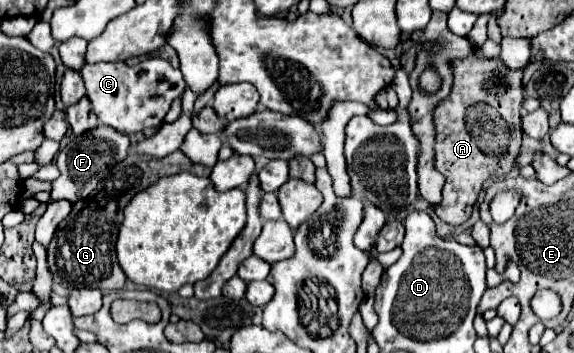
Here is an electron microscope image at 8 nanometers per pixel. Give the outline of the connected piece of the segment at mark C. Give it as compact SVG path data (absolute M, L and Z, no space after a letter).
M161 57L145 59L133 67L123 61L83 65L81 75L85 81L87 97L93 105L99 123L109 125L127 135L143 129L161 127L171 103L185 91L181 71L171 67L171 63Z

